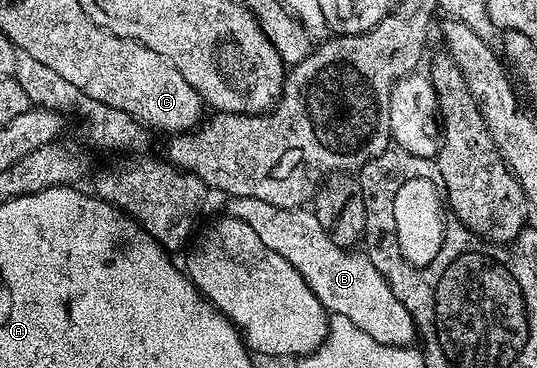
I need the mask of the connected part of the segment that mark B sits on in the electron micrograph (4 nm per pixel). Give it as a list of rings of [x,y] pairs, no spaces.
[[[254,197],[232,199],[229,204],[226,209],[227,214],[248,222],[250,228],[258,233],[267,248],[284,257],[305,279],[327,312],[350,317],[350,321],[354,321],[354,325],[358,325],[358,329],[362,329],[362,333],[370,333],[370,337],[374,337],[374,341],[385,343],[391,347],[406,347],[417,342],[418,336],[414,321],[410,317],[406,305],[402,305],[402,301],[398,301],[398,297],[394,295],[394,289],[390,289],[386,277],[382,277],[382,273],[378,273],[378,269],[374,269],[374,265],[364,253],[351,255],[353,253],[351,250],[342,248],[332,241],[328,236],[328,231],[319,225],[318,217],[313,215],[311,210],[282,209],[274,205],[266,205],[266,201],[258,201]]]

